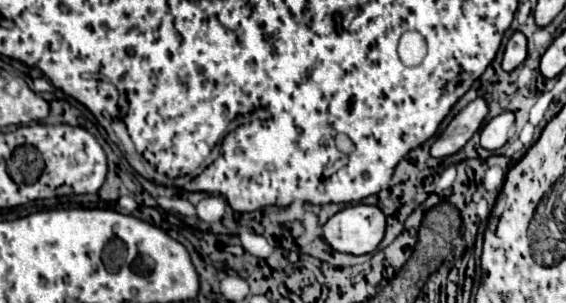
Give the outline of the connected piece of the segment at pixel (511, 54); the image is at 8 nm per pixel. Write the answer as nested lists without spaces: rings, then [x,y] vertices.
[[[514,33],[504,49],[504,59],[502,59],[502,69],[504,71],[514,71],[518,65],[524,63],[526,59],[526,37],[524,33]]]

